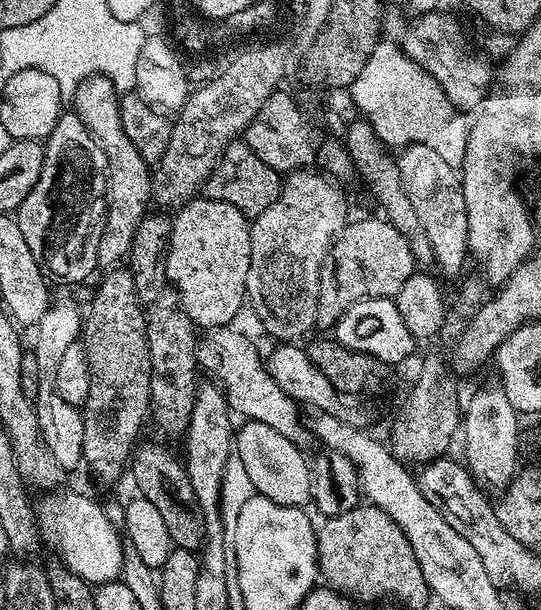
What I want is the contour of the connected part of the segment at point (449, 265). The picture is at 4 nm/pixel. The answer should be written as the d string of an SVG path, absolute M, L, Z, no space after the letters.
M430 143L408 144L397 156L397 165L400 170L400 177L403 178L404 189L411 201L411 206L419 217L419 222L423 225L423 230L427 233L428 242L432 247L434 263L436 267L447 276L457 275L467 258L469 249L469 239L467 238L467 208L464 201L463 186L458 169L435 148L427 145Z

